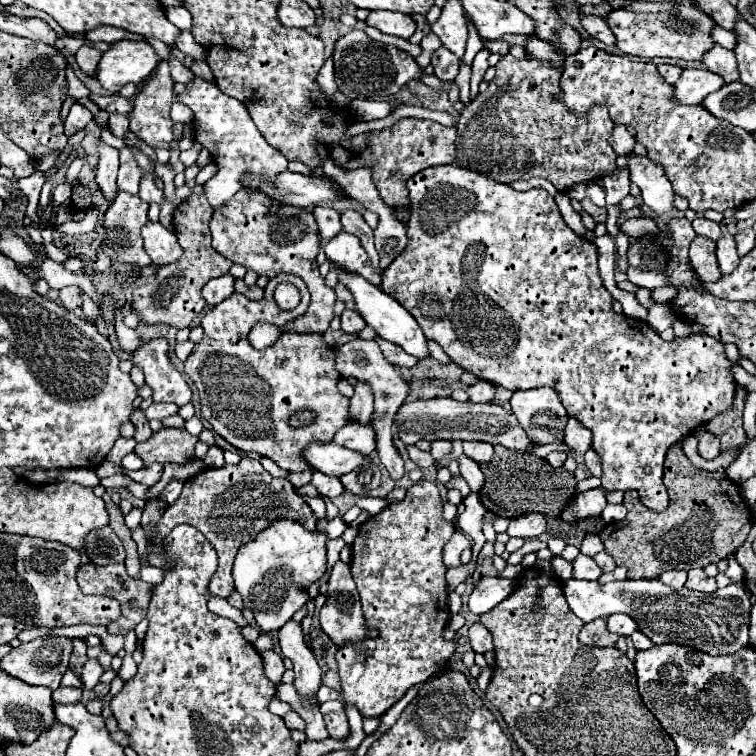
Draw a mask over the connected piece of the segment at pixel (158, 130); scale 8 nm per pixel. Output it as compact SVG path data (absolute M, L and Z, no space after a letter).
M160 61L156 67L156 73L152 75L152 79L146 83L146 87L138 93L136 103L132 113L128 115L130 119L130 131L134 135L138 135L146 145L150 145L152 149L170 149L172 143L172 119L170 119L170 107L174 103L174 81L170 77L170 65L168 61Z

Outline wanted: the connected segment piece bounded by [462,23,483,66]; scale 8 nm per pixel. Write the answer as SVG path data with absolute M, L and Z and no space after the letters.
M473 23L467 24L469 35L466 43L465 54L462 58L462 61L471 66L476 54L483 49L483 43L478 35L475 25Z

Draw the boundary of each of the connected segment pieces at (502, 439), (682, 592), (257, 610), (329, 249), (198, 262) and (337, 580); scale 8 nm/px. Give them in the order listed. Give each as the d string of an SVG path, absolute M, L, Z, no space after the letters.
M438 397L428 401L412 401L400 407L398 411L398 429L400 439L406 445L414 445L420 439L426 441L438 441L438 439L450 439L450 441L484 441L490 445L504 445L518 451L530 451L530 439L526 437L524 429L518 425L516 417L508 413L498 403L474 403L474 401L454 401L452 397Z
M624 579L600 585L598 581L560 581L570 609L582 621L594 621L602 615L626 613L636 619L640 631L656 645L678 643L688 645L708 655L732 655L748 647L750 623L750 591L746 583L732 583L714 593L698 593L686 587L672 591L660 579Z
M280 519L238 549L232 569L234 585L264 633L278 631L306 605L310 585L326 571L326 541L324 533L306 531L294 519Z
M344 231L338 233L334 239L330 239L324 245L324 253L334 265L366 277L374 285L380 285L380 277L374 273L374 269L368 261L368 255L360 245L360 239L356 239L354 235L344 233Z
M190 195L174 211L174 233L178 237L180 247L184 249L184 255L176 261L176 271L174 271L174 265L168 265L168 267L162 269L162 273L158 273L154 277L154 281L150 281L150 283L146 283L146 285L142 285L134 291L130 311L136 313L140 321L144 321L148 325L168 323L172 327L184 329L184 327L190 327L192 321L202 313L202 309L206 307L206 301L200 295L202 287L210 279L226 275L228 269L232 267L232 263L228 259L224 259L222 255L218 255L210 245L212 239L210 239L208 223L212 219L212 213L214 211L212 211L210 203L206 201L206 195L202 195L202 197Z
M338 561L330 573L330 581L328 581L328 593L326 593L326 603L320 609L320 627L322 631L338 645L348 645L348 643L356 643L368 637L368 625L360 607L360 597L356 591L356 583L350 575L350 565Z

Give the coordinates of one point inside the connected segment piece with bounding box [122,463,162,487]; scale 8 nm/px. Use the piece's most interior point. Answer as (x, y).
(148, 476)

